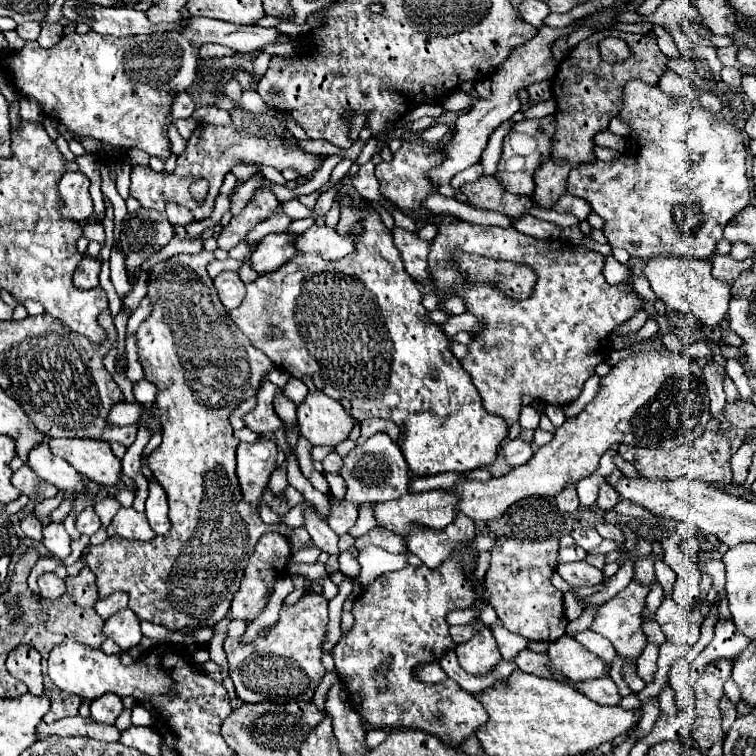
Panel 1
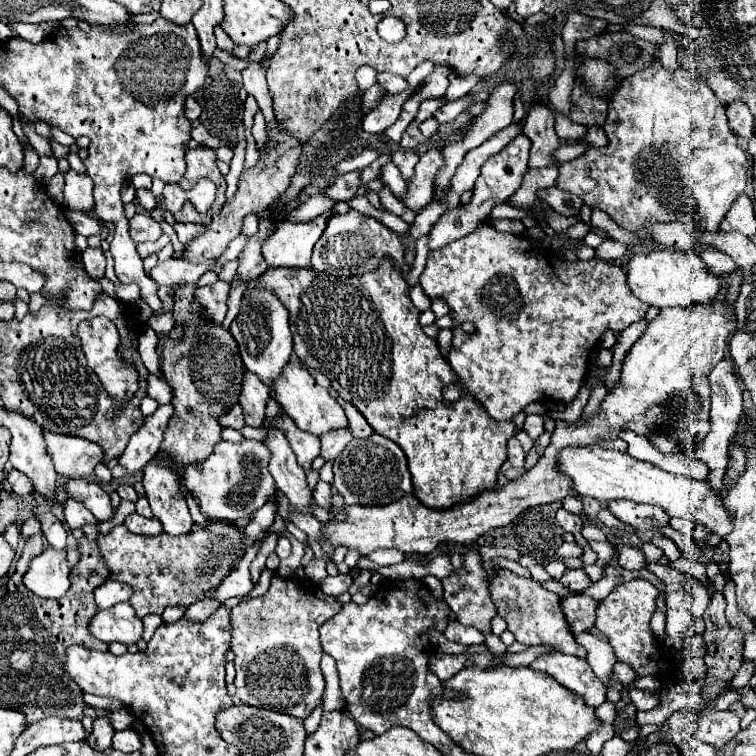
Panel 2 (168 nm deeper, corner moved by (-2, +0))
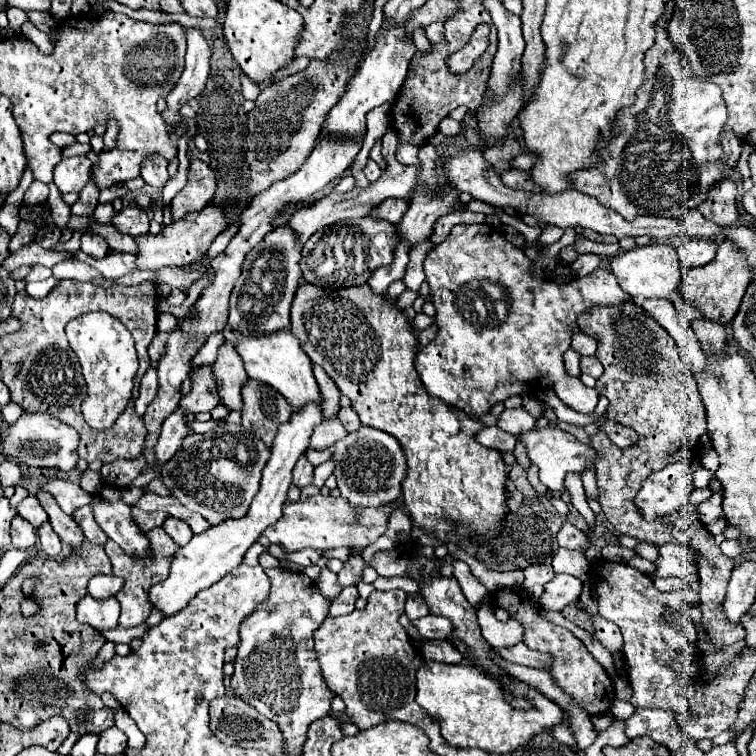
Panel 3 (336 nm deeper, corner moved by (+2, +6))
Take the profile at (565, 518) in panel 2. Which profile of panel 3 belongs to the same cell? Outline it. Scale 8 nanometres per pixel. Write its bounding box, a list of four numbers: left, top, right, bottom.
[557,522,591,552]

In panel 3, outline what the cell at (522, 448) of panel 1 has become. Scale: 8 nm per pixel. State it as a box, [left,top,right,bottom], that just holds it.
[475,426,515,452]

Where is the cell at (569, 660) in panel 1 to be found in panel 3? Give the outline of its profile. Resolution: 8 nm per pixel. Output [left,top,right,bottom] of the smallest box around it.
[495,642,551,670]

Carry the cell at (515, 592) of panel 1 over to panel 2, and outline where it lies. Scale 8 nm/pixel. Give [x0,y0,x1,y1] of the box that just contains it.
[491,570,585,658]

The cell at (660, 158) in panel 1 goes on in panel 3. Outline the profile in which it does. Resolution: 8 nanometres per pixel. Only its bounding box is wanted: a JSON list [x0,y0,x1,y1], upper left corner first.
[573,26,733,220]

